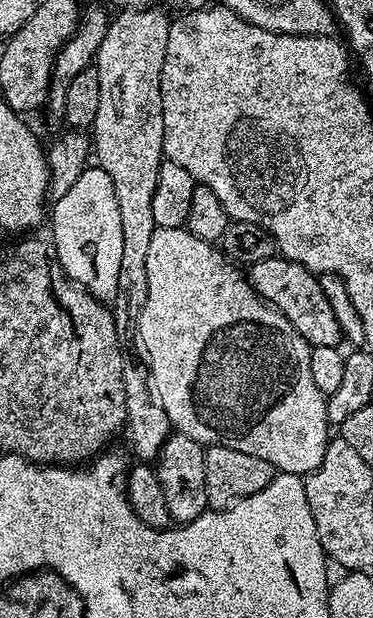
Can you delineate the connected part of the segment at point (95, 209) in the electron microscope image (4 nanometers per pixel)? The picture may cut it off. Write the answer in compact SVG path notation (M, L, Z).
M89 166L67 194L56 199L53 205L53 249L68 278L99 301L114 301L119 291L124 240L111 178L98 166Z

